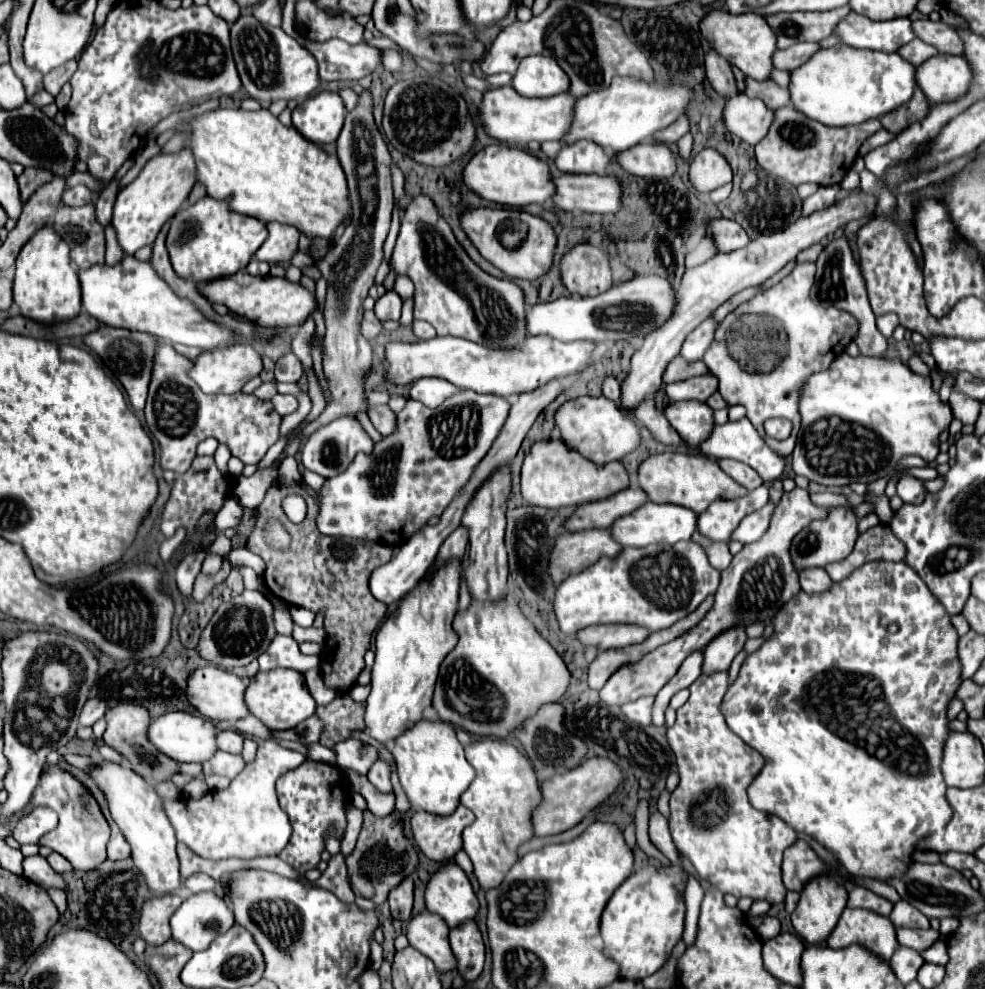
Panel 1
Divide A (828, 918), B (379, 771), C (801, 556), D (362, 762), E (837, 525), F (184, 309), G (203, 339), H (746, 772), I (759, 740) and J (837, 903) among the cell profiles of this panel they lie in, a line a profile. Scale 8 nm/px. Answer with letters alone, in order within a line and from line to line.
A J
B
C E
D
F G
H
I

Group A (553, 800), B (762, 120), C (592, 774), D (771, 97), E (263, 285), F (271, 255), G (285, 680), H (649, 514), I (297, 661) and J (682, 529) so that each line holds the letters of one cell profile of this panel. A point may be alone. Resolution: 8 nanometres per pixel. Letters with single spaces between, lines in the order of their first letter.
A C
B
D
E
F
G
H J
I

